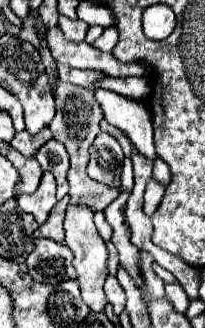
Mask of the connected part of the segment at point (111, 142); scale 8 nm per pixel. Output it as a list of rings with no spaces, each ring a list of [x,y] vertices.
[[[100,132],[98,138],[94,140],[94,146],[90,146],[88,176],[104,184],[120,186],[122,160],[124,160],[124,154],[120,144],[110,134]]]

